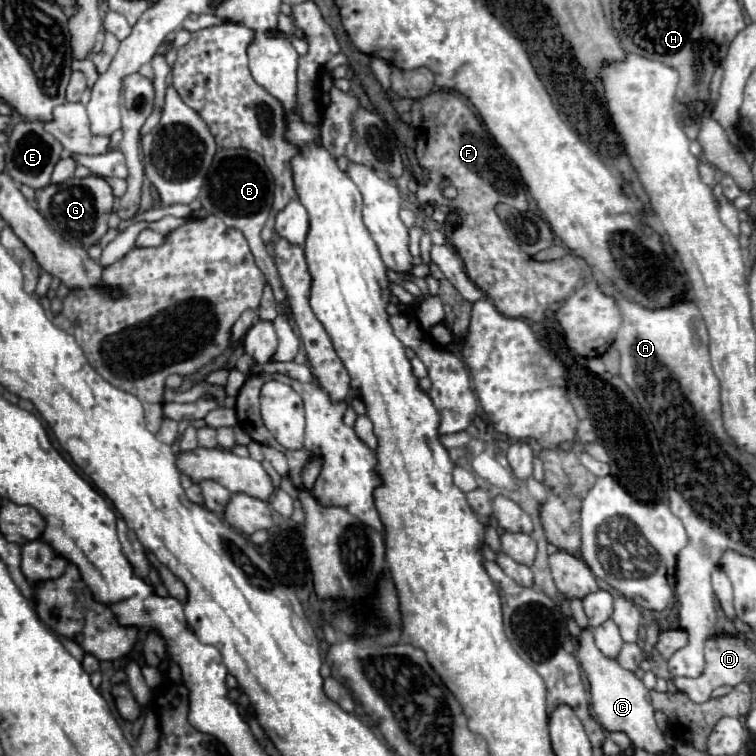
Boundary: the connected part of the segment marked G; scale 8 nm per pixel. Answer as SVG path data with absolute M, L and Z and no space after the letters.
M97 176L89 178L69 178L63 184L51 184L39 190L37 196L37 208L49 222L49 226L61 234L67 242L73 246L89 248L101 240L101 236L107 232L107 218L113 210L115 198L111 192L111 186Z

